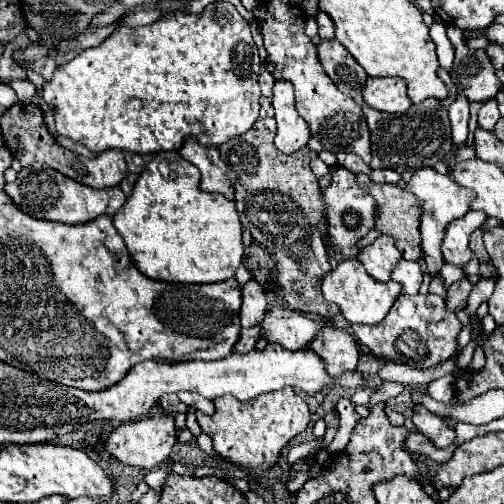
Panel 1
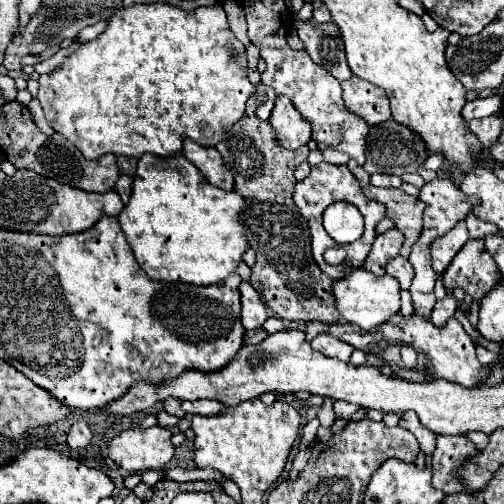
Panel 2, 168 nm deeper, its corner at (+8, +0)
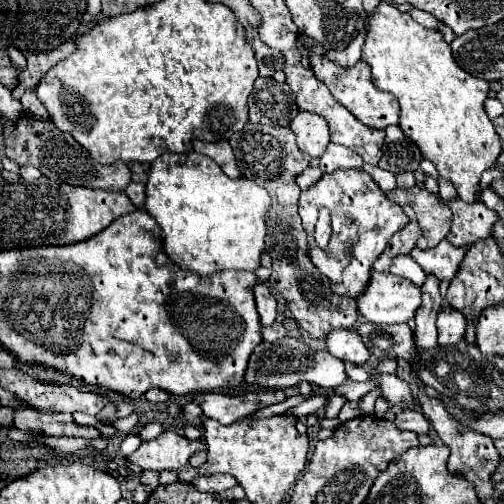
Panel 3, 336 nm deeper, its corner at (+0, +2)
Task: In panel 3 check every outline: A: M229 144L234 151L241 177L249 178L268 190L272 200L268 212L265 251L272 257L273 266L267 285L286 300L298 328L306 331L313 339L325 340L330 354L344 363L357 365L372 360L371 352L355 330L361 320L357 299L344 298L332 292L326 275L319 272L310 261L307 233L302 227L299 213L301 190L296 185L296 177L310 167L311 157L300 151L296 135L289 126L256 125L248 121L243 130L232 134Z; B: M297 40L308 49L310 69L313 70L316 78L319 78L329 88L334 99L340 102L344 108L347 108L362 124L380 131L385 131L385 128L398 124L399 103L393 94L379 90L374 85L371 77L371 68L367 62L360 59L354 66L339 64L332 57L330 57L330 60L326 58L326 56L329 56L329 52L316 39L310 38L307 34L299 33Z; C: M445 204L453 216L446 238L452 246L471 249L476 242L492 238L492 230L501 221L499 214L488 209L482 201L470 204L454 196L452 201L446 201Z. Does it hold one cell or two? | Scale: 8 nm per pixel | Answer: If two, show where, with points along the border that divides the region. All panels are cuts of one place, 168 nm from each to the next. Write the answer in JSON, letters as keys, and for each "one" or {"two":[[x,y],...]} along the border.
{"A":{"two":[[354,329],[333,329],[325,339]]},"B":"one","C":"one"}

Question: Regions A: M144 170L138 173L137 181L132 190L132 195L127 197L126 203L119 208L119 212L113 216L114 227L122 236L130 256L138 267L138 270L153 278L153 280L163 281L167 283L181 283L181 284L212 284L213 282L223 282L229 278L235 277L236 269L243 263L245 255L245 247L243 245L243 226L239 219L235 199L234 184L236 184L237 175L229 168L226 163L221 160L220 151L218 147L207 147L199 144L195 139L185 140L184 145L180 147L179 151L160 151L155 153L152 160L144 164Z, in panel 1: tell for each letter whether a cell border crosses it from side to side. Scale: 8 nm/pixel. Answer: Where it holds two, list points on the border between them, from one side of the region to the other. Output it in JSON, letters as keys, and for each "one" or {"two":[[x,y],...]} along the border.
{"A":{"two":[[178,152],[200,172],[199,186],[202,189],[218,192],[232,199]]}}

